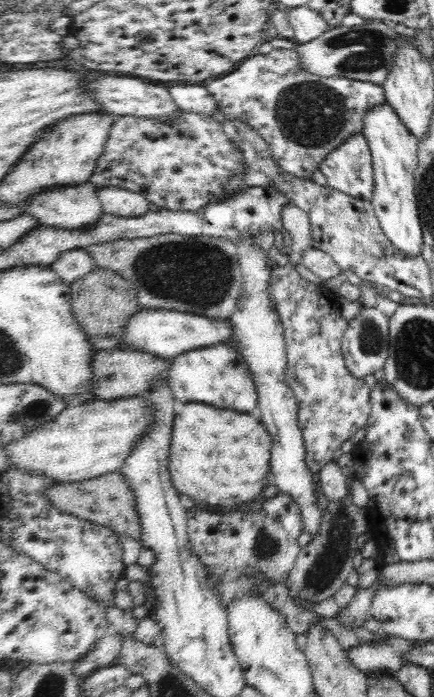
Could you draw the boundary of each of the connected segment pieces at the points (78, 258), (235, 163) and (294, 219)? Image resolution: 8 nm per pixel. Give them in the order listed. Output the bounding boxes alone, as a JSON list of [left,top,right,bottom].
[[50,249,96,285],[87,109,246,212],[281,203,311,263]]

